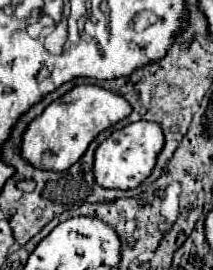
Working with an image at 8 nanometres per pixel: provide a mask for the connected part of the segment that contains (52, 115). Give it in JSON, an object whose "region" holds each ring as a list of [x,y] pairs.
{"region":[[[77,85],[61,99],[53,101],[25,131],[23,135],[23,157],[37,169],[65,171],[87,151],[89,143],[105,129],[113,127],[117,121],[129,117],[133,111],[131,103],[103,87],[97,85]]]}

